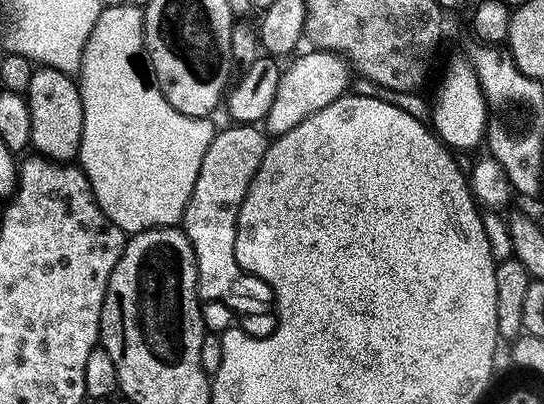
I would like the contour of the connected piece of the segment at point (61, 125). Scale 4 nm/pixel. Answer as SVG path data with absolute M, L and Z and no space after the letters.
M41 66L36 69L27 89L31 110L32 147L40 155L58 162L69 162L78 155L83 130L83 102L79 84L68 72Z

